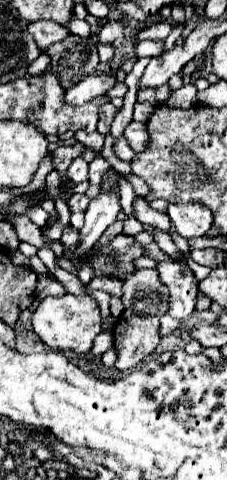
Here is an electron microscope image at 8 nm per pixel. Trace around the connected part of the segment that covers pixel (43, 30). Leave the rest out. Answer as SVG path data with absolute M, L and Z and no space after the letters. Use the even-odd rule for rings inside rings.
M39 20L39 22L29 24L29 32L41 50L47 50L51 44L65 40L69 36L67 28L63 28L61 24L55 24L51 20Z

